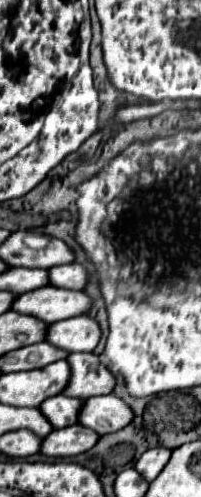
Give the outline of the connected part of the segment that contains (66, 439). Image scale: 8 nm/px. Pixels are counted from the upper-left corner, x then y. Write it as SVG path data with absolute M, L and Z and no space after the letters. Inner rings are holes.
M72 424L66 428L52 430L48 436L42 438L40 452L44 456L76 456L90 450L98 442L98 434L86 426Z

